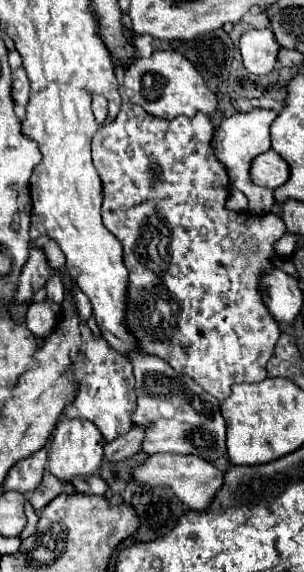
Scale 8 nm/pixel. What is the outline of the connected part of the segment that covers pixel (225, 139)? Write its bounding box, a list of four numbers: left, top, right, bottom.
[211,109,277,215]

